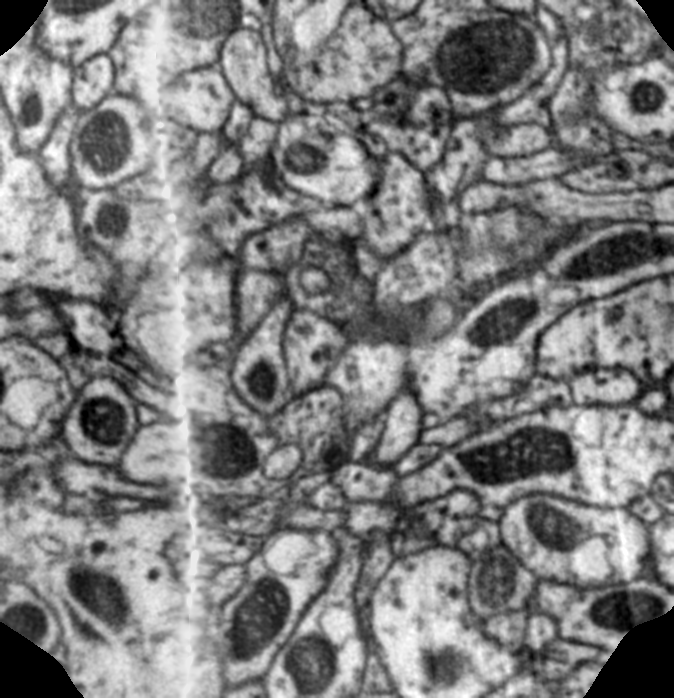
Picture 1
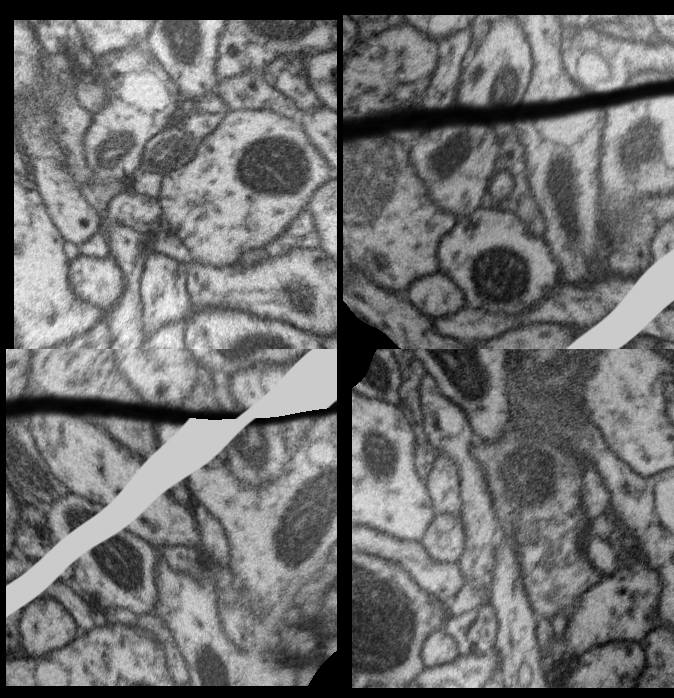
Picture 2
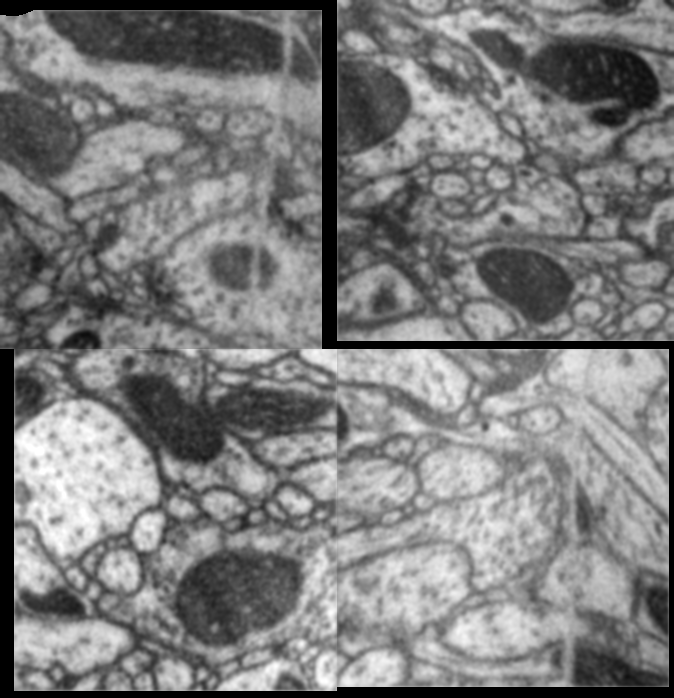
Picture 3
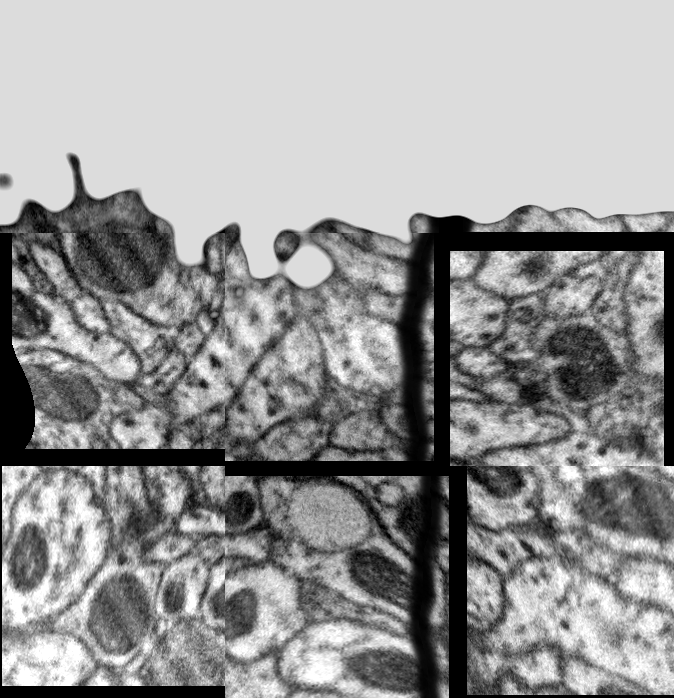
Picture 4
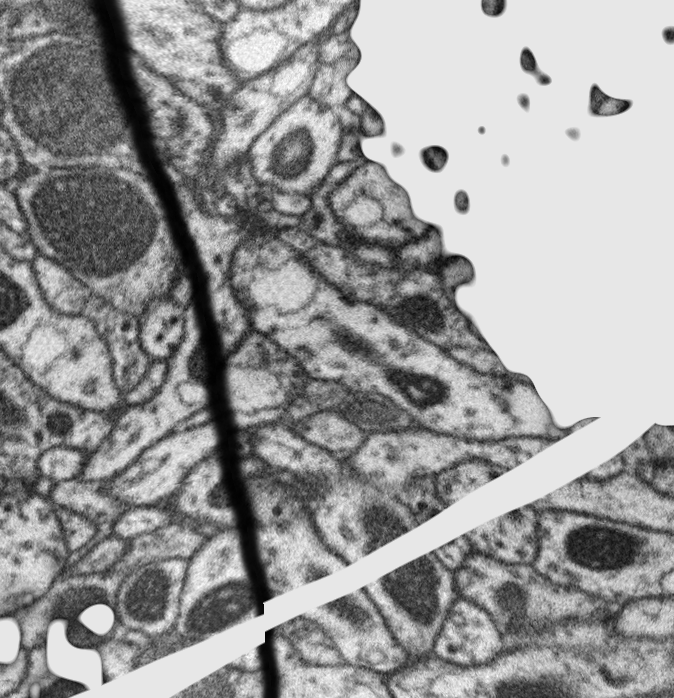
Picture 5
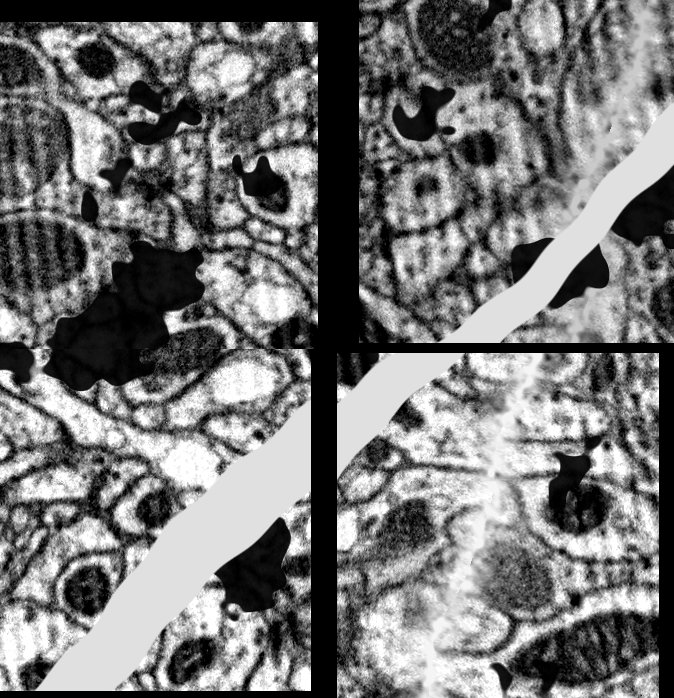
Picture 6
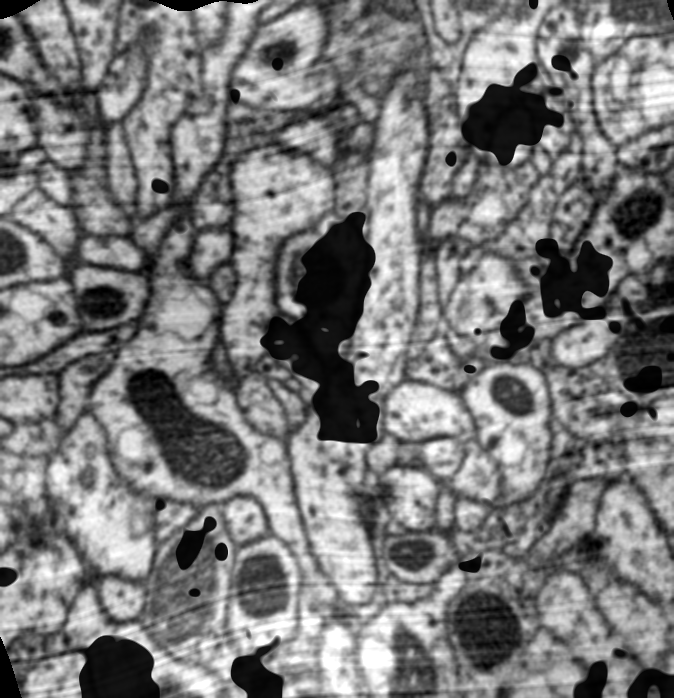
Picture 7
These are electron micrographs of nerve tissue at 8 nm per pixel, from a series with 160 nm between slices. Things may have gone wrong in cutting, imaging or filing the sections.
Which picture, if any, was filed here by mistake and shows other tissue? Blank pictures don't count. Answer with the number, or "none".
3

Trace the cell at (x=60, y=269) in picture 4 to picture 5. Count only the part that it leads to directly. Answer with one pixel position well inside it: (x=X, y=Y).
(x=0, y=199)

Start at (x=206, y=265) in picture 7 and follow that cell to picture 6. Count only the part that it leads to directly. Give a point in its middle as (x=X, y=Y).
(x=109, y=400)

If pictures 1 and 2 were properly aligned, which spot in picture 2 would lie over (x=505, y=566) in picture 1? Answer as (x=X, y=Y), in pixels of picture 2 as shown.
(x=171, y=152)

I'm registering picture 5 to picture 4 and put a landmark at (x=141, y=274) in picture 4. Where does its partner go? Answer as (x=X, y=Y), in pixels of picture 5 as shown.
(x=125, y=255)

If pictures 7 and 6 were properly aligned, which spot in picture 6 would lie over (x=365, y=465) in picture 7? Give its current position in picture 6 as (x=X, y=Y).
(x=442, y=394)

